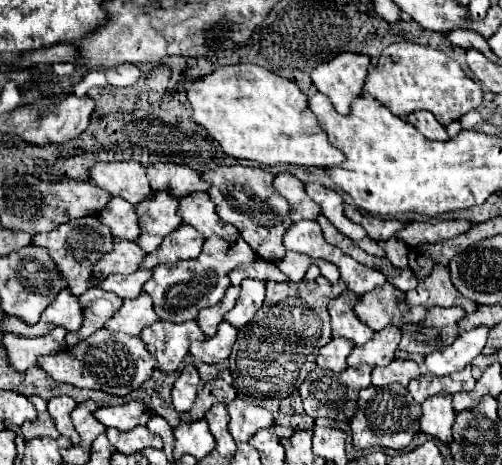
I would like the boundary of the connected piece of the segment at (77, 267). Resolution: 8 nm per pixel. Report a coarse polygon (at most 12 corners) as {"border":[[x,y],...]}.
{"border":[[96,216],[36,234],[74,296],[90,288],[92,266],[112,250]]}

